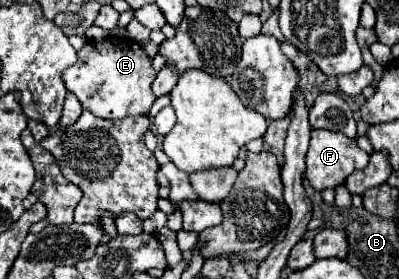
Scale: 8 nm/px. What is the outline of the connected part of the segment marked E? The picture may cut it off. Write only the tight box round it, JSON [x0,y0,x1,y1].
[63,37,155,119]

